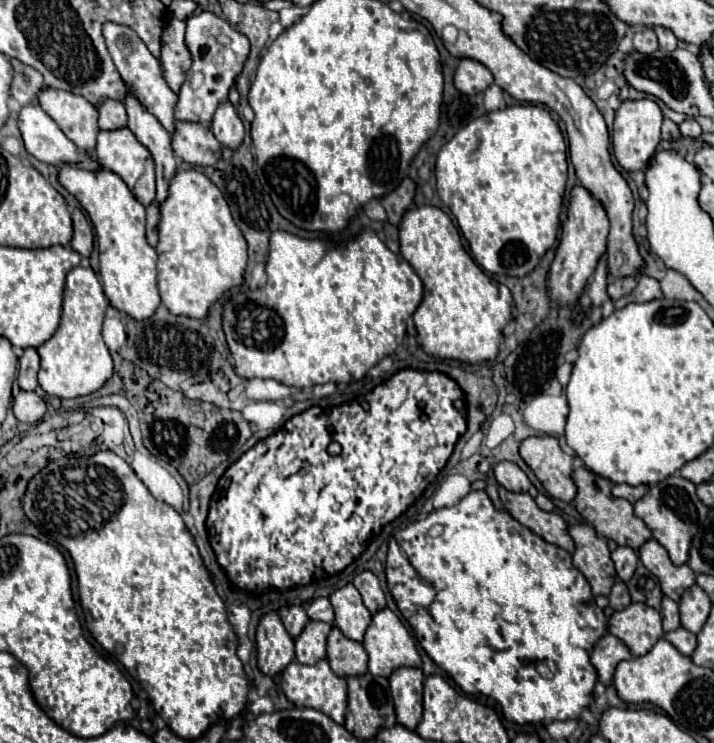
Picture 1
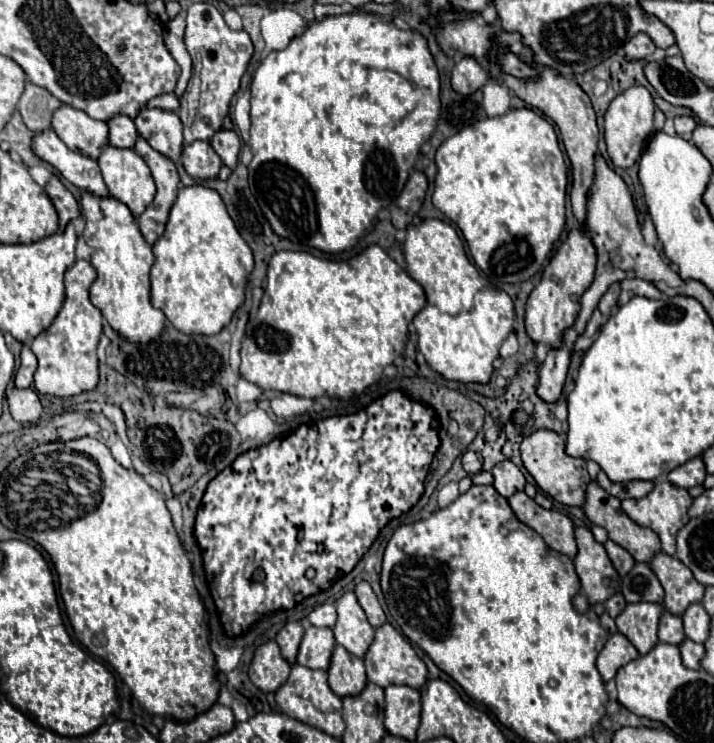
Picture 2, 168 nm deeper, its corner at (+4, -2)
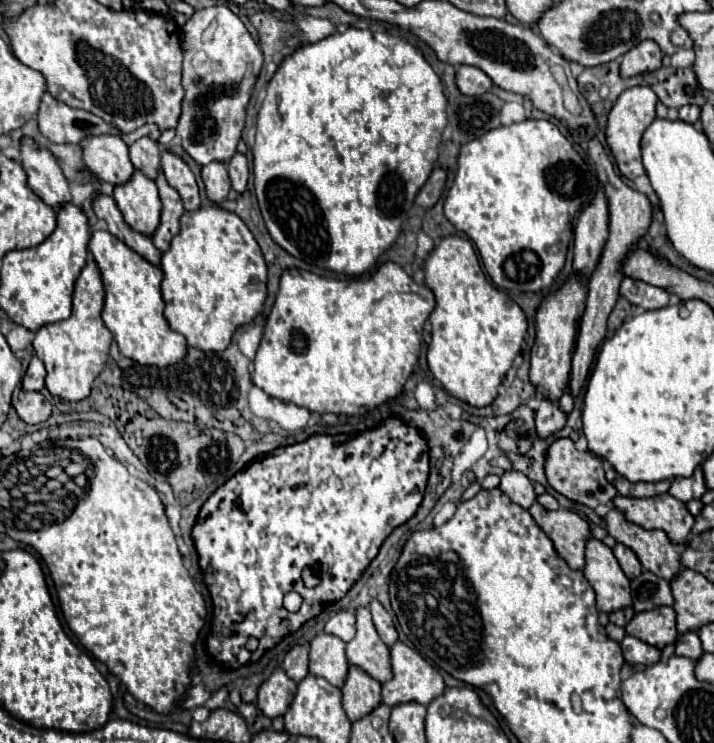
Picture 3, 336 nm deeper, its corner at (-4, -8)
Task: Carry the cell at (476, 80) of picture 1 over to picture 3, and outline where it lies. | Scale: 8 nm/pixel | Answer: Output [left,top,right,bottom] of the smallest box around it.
[457,65,493,95]

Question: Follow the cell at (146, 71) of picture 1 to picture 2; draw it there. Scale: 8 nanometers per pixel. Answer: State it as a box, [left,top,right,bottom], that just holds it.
[135,109,183,163]

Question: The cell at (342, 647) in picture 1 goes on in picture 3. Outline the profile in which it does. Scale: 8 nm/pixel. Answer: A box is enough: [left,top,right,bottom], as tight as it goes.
[343,665,381,721]

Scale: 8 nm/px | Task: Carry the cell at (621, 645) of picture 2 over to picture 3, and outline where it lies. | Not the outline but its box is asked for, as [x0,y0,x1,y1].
[621,635,661,667]

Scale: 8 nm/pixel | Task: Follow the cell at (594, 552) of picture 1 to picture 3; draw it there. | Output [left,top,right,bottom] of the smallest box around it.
[583,539,631,613]

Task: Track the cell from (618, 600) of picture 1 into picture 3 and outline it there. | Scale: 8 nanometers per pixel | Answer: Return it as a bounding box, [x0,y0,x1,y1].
[609,607,635,627]

